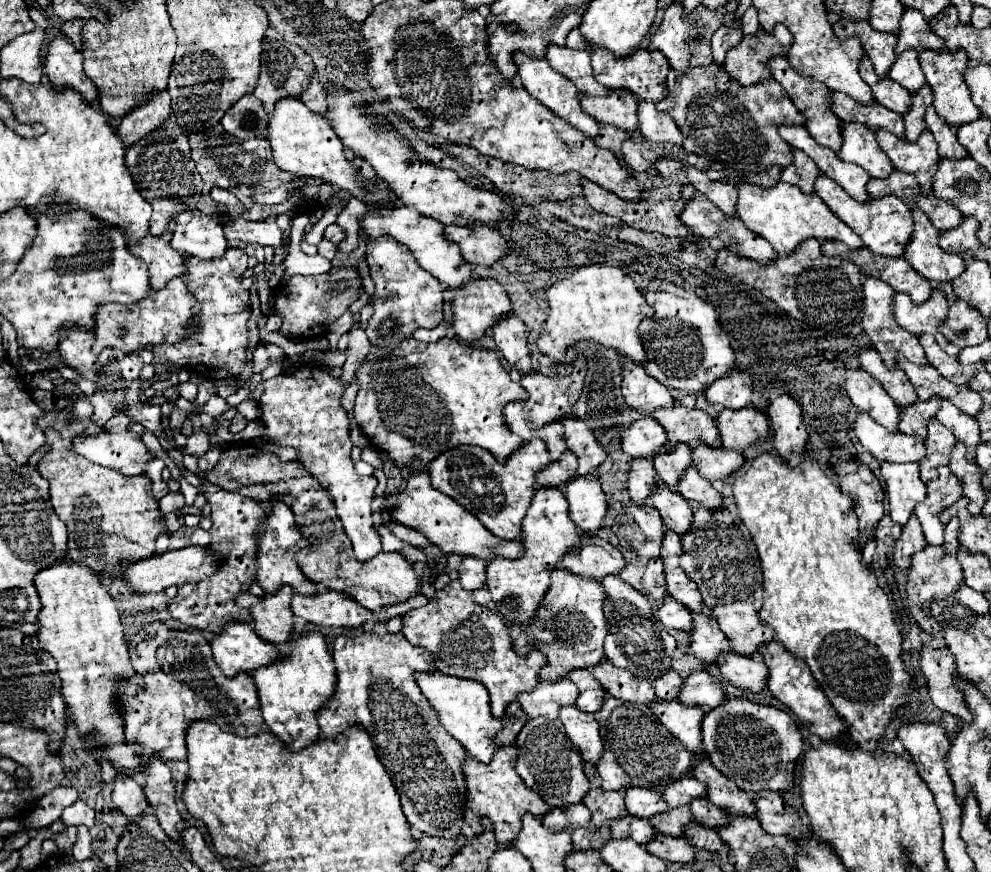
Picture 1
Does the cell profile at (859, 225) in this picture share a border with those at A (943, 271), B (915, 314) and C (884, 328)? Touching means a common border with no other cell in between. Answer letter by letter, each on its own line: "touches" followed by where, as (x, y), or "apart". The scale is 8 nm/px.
A: touches (912, 230)
B: apart
C: apart

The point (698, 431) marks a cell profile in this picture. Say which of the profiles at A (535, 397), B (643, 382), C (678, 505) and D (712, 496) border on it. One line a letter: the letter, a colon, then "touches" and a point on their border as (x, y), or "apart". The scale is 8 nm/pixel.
A: apart
B: touches (661, 406)
C: apart
D: apart

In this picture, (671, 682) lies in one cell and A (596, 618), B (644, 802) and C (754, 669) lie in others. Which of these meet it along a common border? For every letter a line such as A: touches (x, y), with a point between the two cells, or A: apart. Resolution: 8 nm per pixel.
A: apart
B: apart
C: apart

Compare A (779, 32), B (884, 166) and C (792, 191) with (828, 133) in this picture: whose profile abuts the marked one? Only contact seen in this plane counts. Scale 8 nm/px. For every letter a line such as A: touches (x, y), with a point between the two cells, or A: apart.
A: touches (768, 66)
B: touches (840, 136)
C: apart

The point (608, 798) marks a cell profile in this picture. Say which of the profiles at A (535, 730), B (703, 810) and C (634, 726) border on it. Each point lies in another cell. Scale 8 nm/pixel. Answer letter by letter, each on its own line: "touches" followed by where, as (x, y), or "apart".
A: touches (586, 779)
B: apart
C: touches (601, 782)

